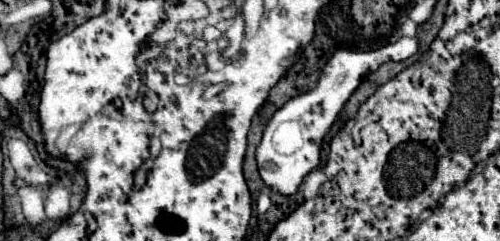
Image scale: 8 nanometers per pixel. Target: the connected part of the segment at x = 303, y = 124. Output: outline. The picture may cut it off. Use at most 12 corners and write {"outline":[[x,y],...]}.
{"outline":[[418,40],[338,50],[316,88],[276,110],[256,149],[262,182],[296,194],[346,100]]}

